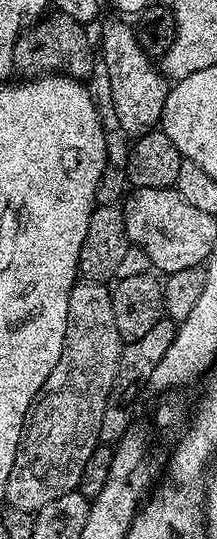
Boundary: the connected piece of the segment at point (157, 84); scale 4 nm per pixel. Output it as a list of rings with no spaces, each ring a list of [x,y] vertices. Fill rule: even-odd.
[[[115,18],[119,20],[111,20],[107,25],[103,28],[103,56],[101,52],[101,63],[105,65],[107,68],[107,73],[109,74],[109,90],[113,94],[113,110],[115,111],[115,122],[118,128],[118,131],[121,133],[124,132],[125,135],[131,136],[130,138],[138,138],[146,134],[146,132],[150,132],[152,130],[158,129],[160,127],[161,121],[163,119],[163,111],[165,110],[165,98],[167,97],[167,93],[169,91],[169,81],[166,76],[163,75],[162,71],[157,67],[156,61],[152,59],[152,57],[148,56],[145,50],[141,50],[141,46],[137,42],[137,38],[135,37],[135,29],[129,23],[126,24],[126,19],[123,18]]]

